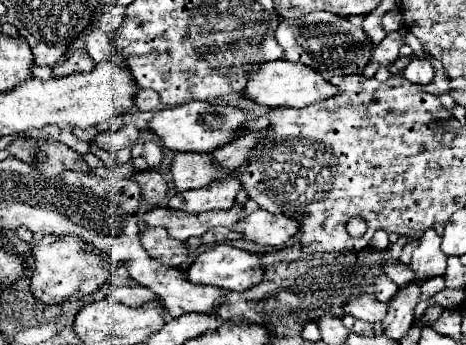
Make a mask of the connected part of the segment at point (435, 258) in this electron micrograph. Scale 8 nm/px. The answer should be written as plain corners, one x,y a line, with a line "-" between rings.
427,229
419,239
419,247
413,251
411,269
415,271
415,283
445,273
447,255
443,255
441,237
433,229

